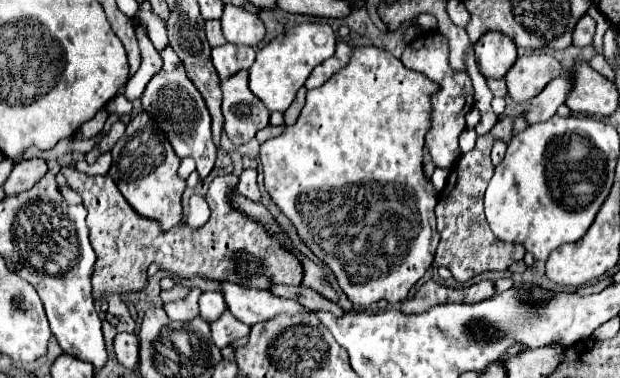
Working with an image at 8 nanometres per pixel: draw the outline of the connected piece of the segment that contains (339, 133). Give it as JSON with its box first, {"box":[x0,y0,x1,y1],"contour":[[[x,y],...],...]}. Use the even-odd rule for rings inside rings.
{"box":[261,45,439,307],"contour":[[[355,45],[353,55],[349,63],[337,71],[327,83],[323,83],[317,89],[307,91],[307,103],[297,119],[295,125],[287,127],[279,137],[269,139],[261,145],[261,161],[263,161],[263,175],[265,175],[265,189],[269,191],[271,199],[277,203],[277,207],[293,221],[299,237],[303,243],[321,259],[325,261],[331,271],[337,277],[339,287],[347,295],[347,299],[355,307],[367,307],[371,303],[377,303],[381,299],[389,303],[399,303],[407,299],[409,289],[425,275],[425,271],[431,267],[435,259],[435,249],[439,243],[439,233],[435,229],[435,205],[439,199],[439,191],[433,187],[433,183],[423,173],[423,139],[429,131],[429,111],[431,111],[431,93],[435,93],[437,87],[417,71],[407,69],[399,59],[395,59],[391,53],[379,49],[379,47],[363,47]]]}

